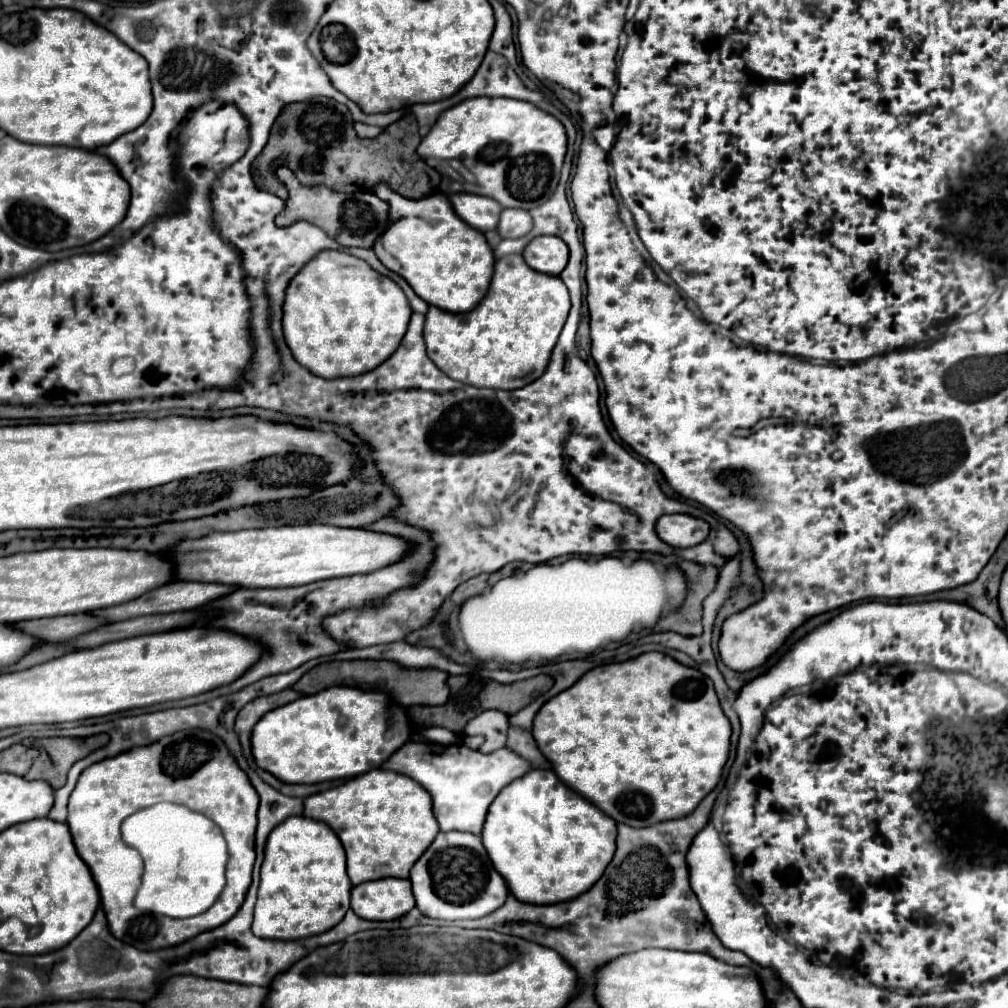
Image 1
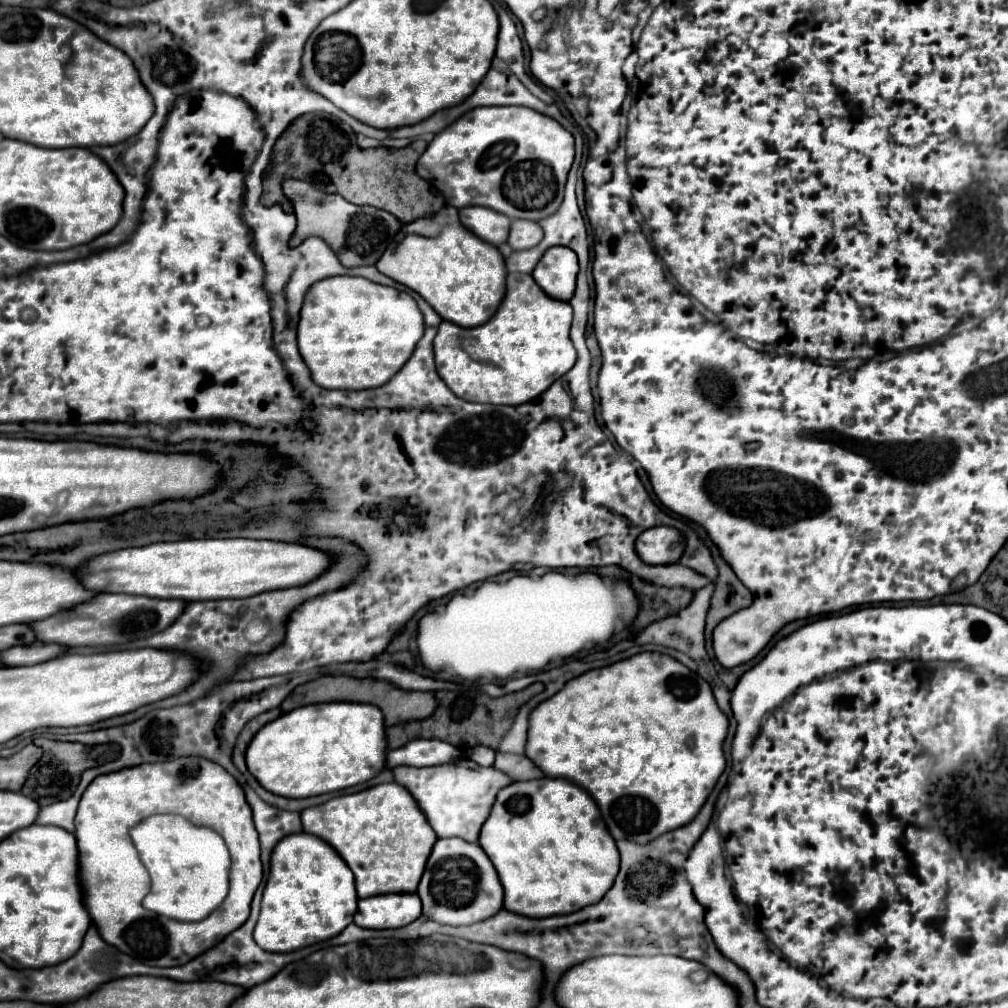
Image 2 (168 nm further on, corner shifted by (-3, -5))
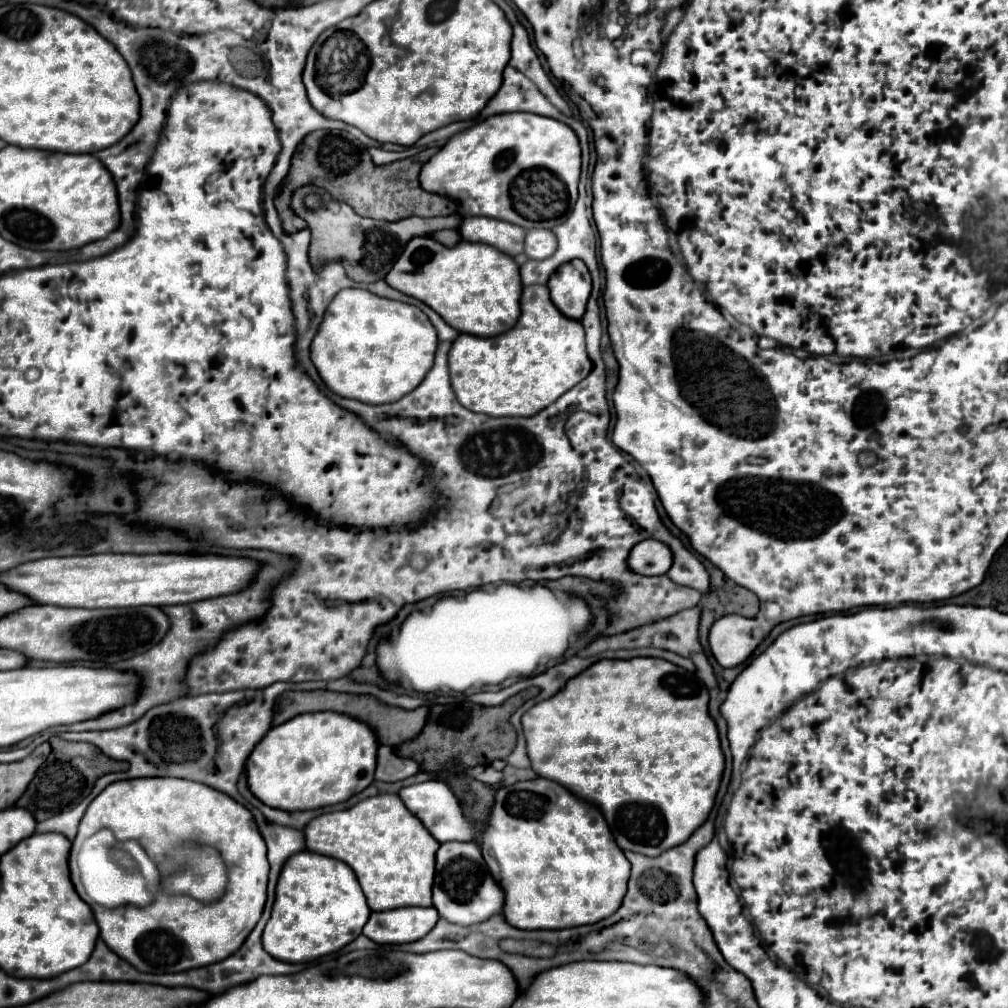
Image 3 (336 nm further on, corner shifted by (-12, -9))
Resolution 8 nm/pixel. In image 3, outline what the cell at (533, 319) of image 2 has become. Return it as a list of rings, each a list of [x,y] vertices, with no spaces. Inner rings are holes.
[[[527,285],[521,293],[521,315],[517,325],[495,337],[473,337],[461,333],[449,351],[449,375],[451,387],[463,407],[475,413],[491,417],[531,417],[543,407],[551,405],[565,391],[583,381],[591,371],[591,359],[585,351],[585,333],[581,321],[565,319],[553,301],[545,285]]]

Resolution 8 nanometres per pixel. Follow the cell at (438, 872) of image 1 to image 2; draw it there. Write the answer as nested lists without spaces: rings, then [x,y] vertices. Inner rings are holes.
[[[460,837],[438,839],[426,863],[426,871],[418,885],[424,915],[444,925],[472,925],[492,917],[502,909],[502,883],[492,867],[488,855],[480,851],[478,843],[468,843]]]

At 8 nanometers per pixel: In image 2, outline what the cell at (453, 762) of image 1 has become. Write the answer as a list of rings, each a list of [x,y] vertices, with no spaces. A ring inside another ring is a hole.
[[[470,759],[436,767],[396,767],[394,777],[416,799],[438,837],[460,837],[466,841],[478,841],[480,827],[488,819],[496,793],[510,783],[496,767],[480,767]]]

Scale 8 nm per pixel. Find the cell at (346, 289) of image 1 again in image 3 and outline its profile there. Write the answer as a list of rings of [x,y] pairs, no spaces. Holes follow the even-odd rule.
[[[343,289],[333,297],[313,337],[311,359],[333,393],[381,405],[401,399],[423,381],[433,365],[435,349],[435,327],[419,307],[391,301],[365,289]]]

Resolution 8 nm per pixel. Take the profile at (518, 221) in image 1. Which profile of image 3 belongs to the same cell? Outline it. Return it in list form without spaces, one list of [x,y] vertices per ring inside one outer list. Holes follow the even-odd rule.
[[[533,229],[527,231],[525,237],[525,255],[529,259],[547,259],[557,249],[557,237],[553,231],[545,229]]]

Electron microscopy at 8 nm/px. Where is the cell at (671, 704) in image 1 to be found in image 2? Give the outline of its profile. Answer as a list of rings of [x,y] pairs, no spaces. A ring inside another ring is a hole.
[[[638,653],[630,659],[618,661],[614,665],[602,667],[602,669],[592,669],[588,673],[582,673],[582,675],[570,679],[562,691],[558,691],[550,699],[542,701],[540,705],[536,705],[528,715],[526,757],[532,759],[532,763],[536,763],[536,767],[540,767],[544,771],[544,775],[564,777],[564,779],[576,783],[578,787],[584,787],[584,791],[588,791],[594,797],[594,801],[598,803],[602,819],[614,839],[628,839],[628,841],[646,845],[650,841],[654,841],[656,837],[660,837],[668,831],[674,831],[676,827],[688,825],[698,815],[706,797],[710,795],[710,791],[714,789],[718,777],[722,775],[722,771],[726,767],[726,759],[724,759],[724,751],[722,751],[726,731],[728,731],[728,719],[718,709],[714,695],[710,691],[710,685],[698,673],[690,671],[686,665],[678,663],[676,659],[672,659],[664,653]]]

